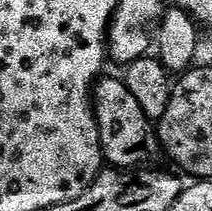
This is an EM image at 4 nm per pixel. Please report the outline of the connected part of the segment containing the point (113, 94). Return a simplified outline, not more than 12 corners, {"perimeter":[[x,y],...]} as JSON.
{"perimeter":[[125,79],[94,86],[105,163],[138,170],[163,155]]}

